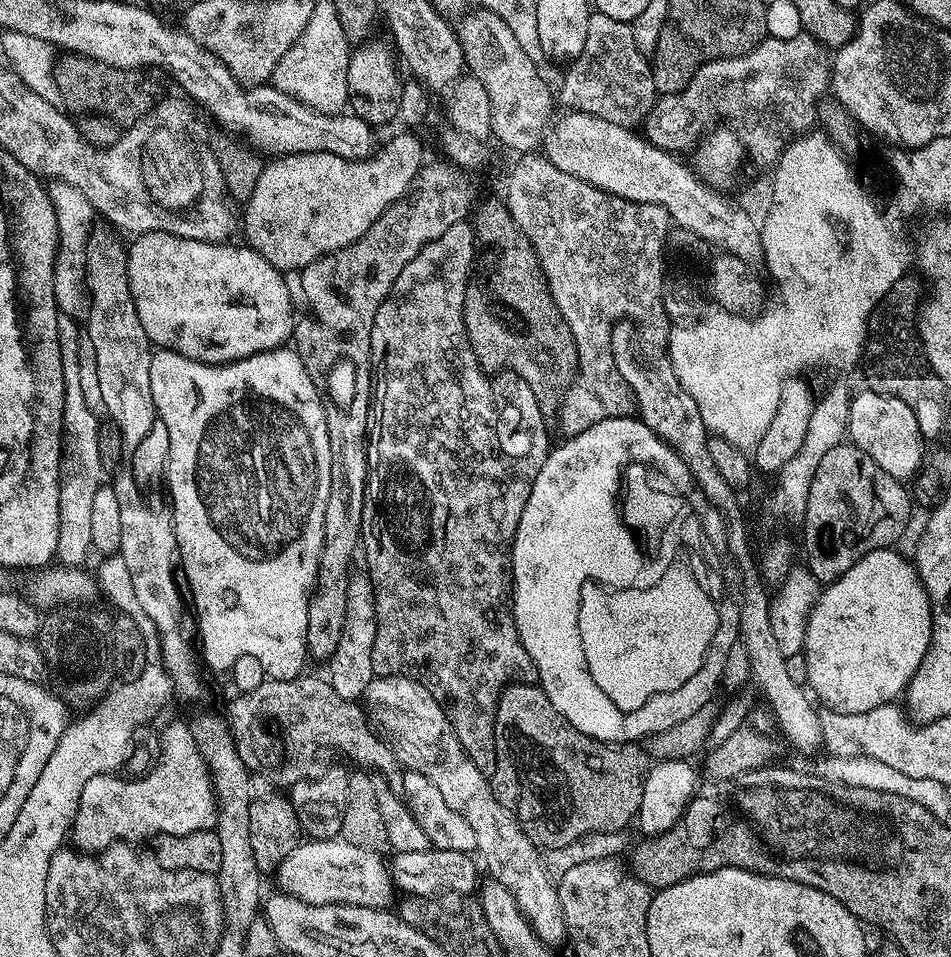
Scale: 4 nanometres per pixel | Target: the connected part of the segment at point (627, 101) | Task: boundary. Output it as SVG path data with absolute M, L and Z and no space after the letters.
M593 11L582 52L567 66L568 73L560 84L560 92L558 88L558 100L565 104L565 109L573 112L585 112L591 116L606 118L606 122L635 129L647 121L658 100L649 57L638 50L632 25L627 20L610 18Z

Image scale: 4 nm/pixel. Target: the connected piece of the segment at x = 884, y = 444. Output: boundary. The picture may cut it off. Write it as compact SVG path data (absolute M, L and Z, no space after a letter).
M863 391L851 397L847 439L866 450L866 454L870 454L870 458L874 458L874 462L878 462L878 466L895 480L911 481L920 470L924 453L924 438L914 410L886 392Z

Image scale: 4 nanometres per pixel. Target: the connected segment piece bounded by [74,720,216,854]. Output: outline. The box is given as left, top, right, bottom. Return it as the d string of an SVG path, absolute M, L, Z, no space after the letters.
M180 720L170 721L160 736L160 744L164 747L160 762L153 763L151 768L139 778L119 780L121 778L119 775L109 774L90 778L90 782L82 786L80 808L76 811L74 821L74 836L76 832L77 840L75 843L81 849L94 854L113 842L137 842L136 840L142 839L143 836L151 838L160 832L182 836L190 834L191 831L215 829L216 794L212 790L212 778L208 775L208 767L205 766L202 754L194 742L191 723L184 721L183 724Z

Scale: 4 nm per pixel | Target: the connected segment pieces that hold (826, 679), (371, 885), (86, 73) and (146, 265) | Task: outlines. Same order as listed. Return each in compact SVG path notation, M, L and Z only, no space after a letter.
M879 548L870 554L866 554L846 574L842 574L837 580L832 581L817 595L815 604L808 611L808 618L805 622L806 636L804 638L803 658L806 662L806 674L808 675L806 684L811 695L815 697L825 709L841 712L842 714L866 714L866 710L874 710L883 704L891 704L905 691L909 679L916 672L924 654L929 646L932 637L932 611L926 590L922 586L920 576L916 572L916 565L911 559L899 556L892 548Z
M343 838L334 840L313 840L301 842L295 850L284 859L278 869L280 876L279 891L288 896L302 898L311 904L357 904L363 908L378 908L381 910L389 907L394 891L393 875L385 857L378 852L371 852L362 846L354 846Z
M66 54L62 58L55 63L54 75L56 85L66 98L69 113L96 112L92 114L108 122L117 122L116 120L135 122L142 119L158 103L156 84L152 80L147 80L144 77L147 75L143 71L106 66L88 56Z
M142 232L135 237L133 244L127 245L128 249L128 281L130 282L130 294L134 298L134 306L138 310L138 318L142 321L142 330L146 330L149 340L157 349L177 352L191 360L201 360L203 364L233 364L236 360L249 360L259 352L269 352L272 348L281 347L284 340L293 335L294 319L292 320L292 296L288 287L285 273L280 269L270 266L262 254L247 246L235 248L232 242L211 244L201 240L182 238L165 232Z

